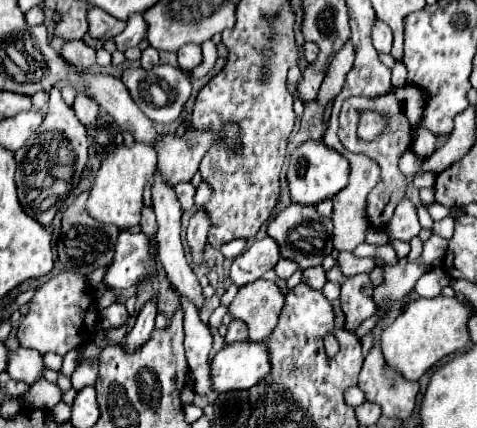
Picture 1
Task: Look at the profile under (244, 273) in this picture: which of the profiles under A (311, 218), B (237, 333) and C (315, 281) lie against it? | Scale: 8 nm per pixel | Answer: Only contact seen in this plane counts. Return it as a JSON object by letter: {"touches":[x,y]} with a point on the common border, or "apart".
{"A":{"touches":[276,243]},"B":"apart","C":"apart"}

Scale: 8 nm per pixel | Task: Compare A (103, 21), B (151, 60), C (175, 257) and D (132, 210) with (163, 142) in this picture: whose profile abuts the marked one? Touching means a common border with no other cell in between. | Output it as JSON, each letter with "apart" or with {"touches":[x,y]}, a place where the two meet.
{"A":"apart","B":"apart","C":{"touches":[164,180]},"D":{"touches":[157,157]}}

